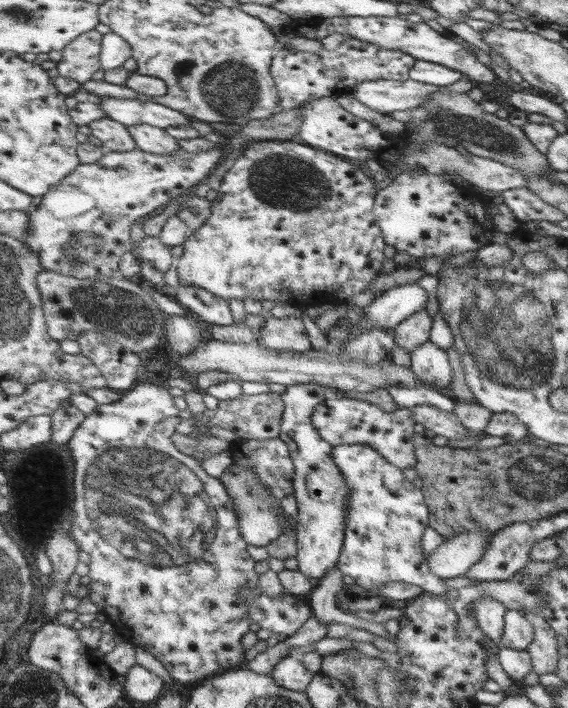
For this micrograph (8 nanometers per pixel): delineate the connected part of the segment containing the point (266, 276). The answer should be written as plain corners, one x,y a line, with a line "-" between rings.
262,140
262,142
249,142
250,148
246,150
234,166
229,168
226,175
223,176
222,186
219,196
215,200
214,206
226,212
213,212
212,217
204,224
200,230
193,232
188,240
183,244
184,254
177,260
177,270
179,271
181,285
196,285
207,289
209,292
224,298
224,300
241,300
245,302
248,298
256,298
260,301
275,301
288,303
292,306
315,306
319,307
324,304
337,304
346,302
352,296
364,293
372,285
376,285
376,280
381,273
389,267
386,262
387,240
384,238
383,228
378,224
378,217
375,214
374,204
376,204
376,182
372,176
352,162
336,156
336,153
326,152
318,148
312,148
300,140
288,142
274,142
274,140

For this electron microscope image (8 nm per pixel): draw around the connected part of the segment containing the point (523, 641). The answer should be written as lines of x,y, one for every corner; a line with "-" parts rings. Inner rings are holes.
509,610
504,632
504,647
514,650
526,650
536,640
536,628
531,620
519,610

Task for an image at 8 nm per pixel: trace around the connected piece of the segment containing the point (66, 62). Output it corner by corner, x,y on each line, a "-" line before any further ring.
92,30
70,43
64,50
63,59
57,65
60,74
81,84
92,80
94,74
103,68
101,53
104,39
105,34

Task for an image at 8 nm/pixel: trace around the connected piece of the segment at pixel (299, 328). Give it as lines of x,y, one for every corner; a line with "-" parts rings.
268,314
256,343
280,351
308,352
313,349
306,322
299,314
285,319

